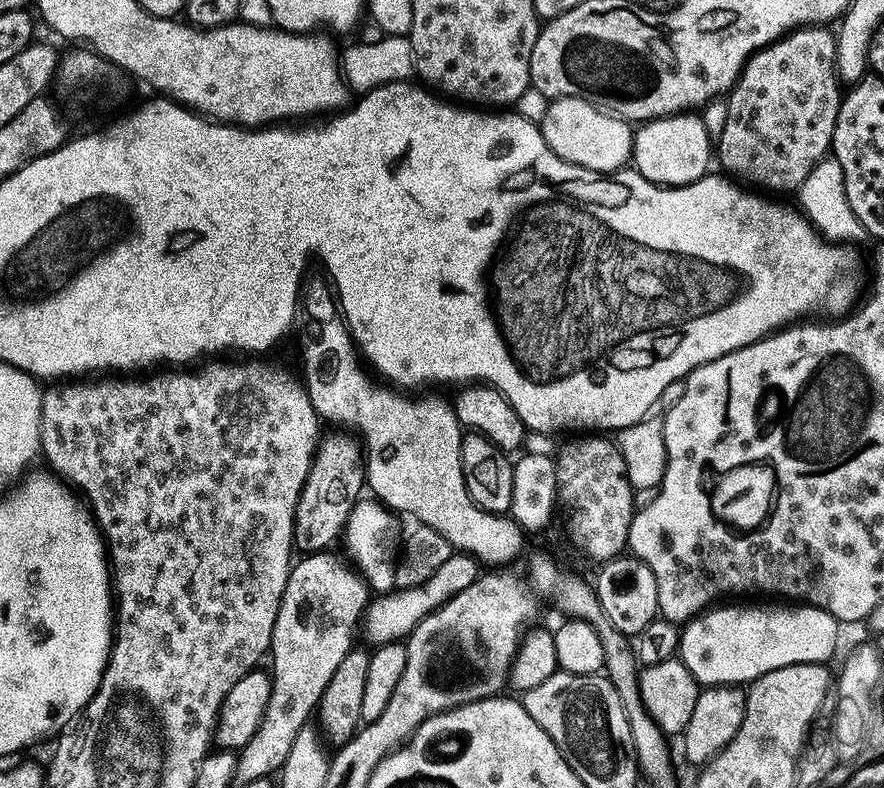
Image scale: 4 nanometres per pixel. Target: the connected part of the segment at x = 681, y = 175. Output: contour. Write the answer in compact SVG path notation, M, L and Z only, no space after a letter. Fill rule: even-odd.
M696 114L664 116L661 120L650 120L634 136L634 168L659 188L685 188L697 184L709 175L708 168L714 164L714 138L707 132L703 119Z

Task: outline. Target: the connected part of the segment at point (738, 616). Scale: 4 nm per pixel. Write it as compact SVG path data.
M716 606L711 610L705 611L688 623L683 629L682 635L678 641L679 659L684 661L685 666L690 670L690 674L694 674L694 678L704 688L717 688L718 686L751 686L757 680L761 680L766 674L770 674L774 670L782 670L786 666L794 666L795 664L823 664L829 663L828 659L836 652L836 647L840 644L840 631L842 625L839 620L835 620L828 612L822 611L820 608L810 608L807 606L784 606L788 608L724 608L728 606Z

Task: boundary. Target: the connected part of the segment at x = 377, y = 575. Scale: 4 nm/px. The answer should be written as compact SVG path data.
M376 500L360 501L353 510L344 533L350 554L369 589L377 595L389 595L396 587L396 568L406 532L402 530L401 517Z

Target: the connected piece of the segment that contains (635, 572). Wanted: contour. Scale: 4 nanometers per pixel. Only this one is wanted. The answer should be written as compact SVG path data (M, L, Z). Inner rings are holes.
M631 554L619 556L599 569L600 577L594 580L598 602L614 630L629 638L643 637L644 632L654 621L661 619L658 602L658 578L646 562L637 560Z

